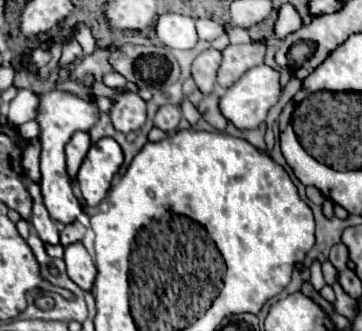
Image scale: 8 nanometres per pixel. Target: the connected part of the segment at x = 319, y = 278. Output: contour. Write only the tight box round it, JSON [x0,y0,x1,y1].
[310,260,325,292]

